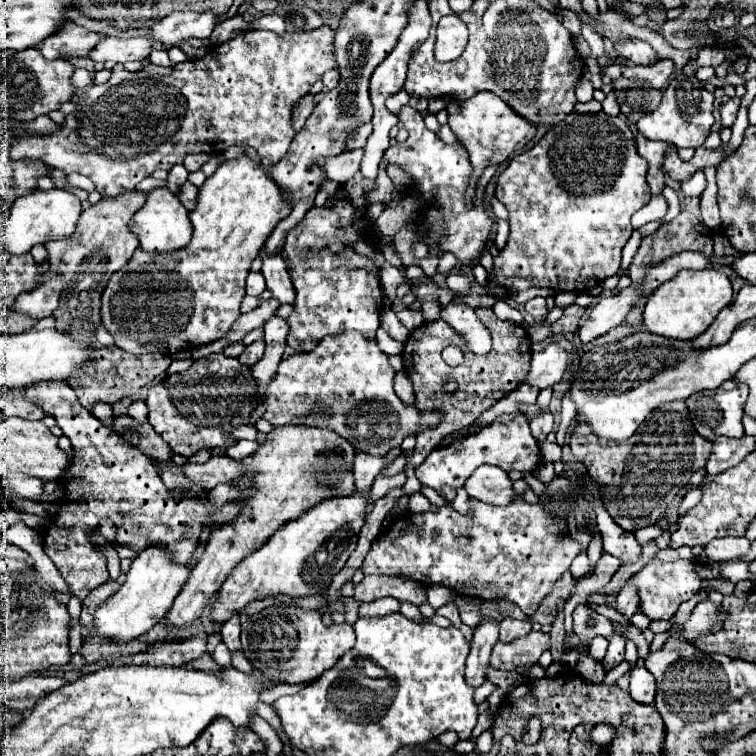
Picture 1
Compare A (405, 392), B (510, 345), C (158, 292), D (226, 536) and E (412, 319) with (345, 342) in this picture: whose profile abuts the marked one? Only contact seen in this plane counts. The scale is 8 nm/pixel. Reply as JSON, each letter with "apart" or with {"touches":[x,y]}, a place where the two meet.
{"A":{"touches":[398,395]},"B":{"touches":[428,412]},"C":"apart","D":{"touches":[321,427]},"E":"apart"}

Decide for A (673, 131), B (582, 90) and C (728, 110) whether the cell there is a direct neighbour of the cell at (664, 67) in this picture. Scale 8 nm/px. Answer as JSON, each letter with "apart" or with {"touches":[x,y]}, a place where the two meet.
{"A":{"touches":[669,80]},"B":"apart","C":"apart"}

